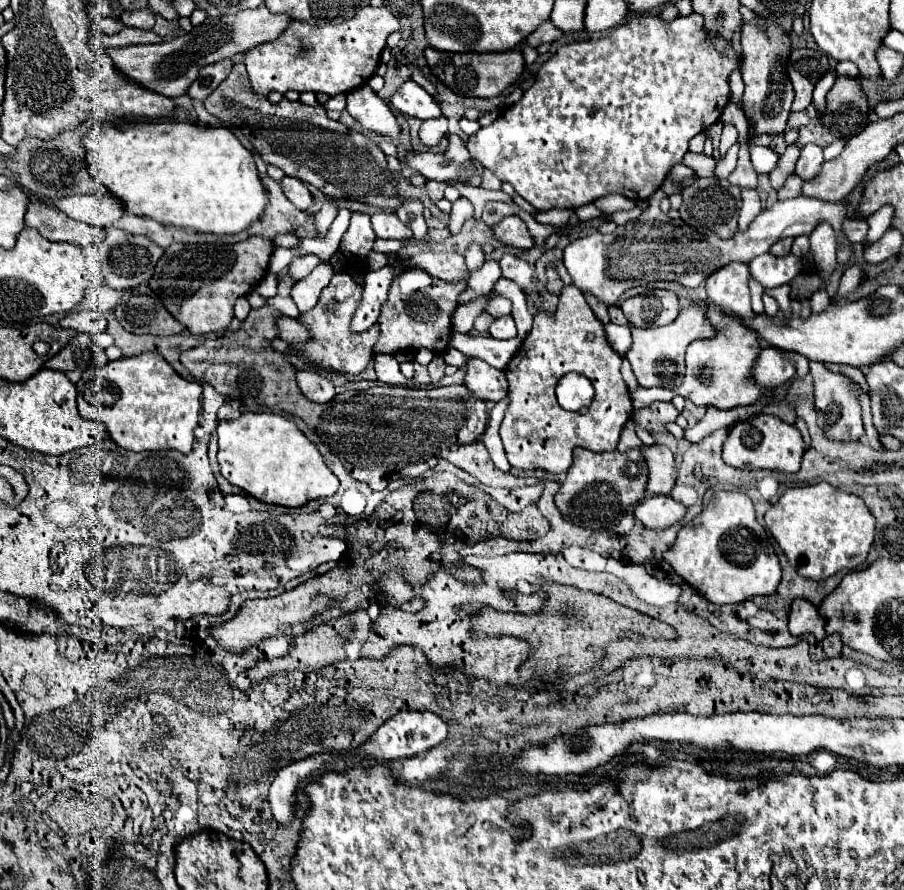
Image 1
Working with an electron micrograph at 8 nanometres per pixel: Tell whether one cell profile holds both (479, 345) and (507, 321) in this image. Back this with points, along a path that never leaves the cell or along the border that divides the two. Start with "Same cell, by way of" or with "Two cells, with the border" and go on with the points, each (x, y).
Two cells, with the border (488, 334), (492, 338), (498, 340), (509, 340), (517, 338)

